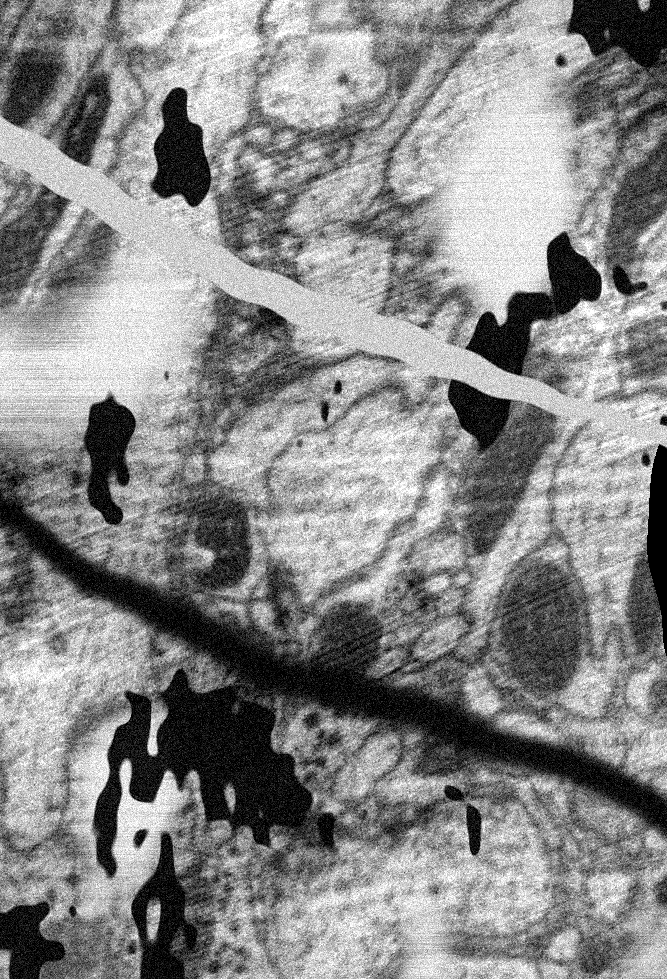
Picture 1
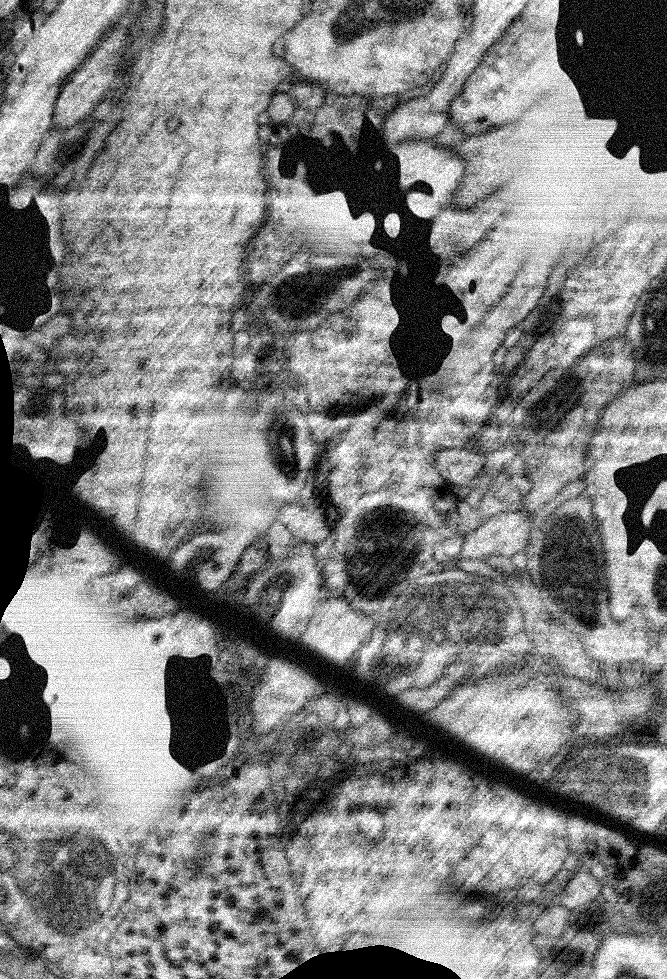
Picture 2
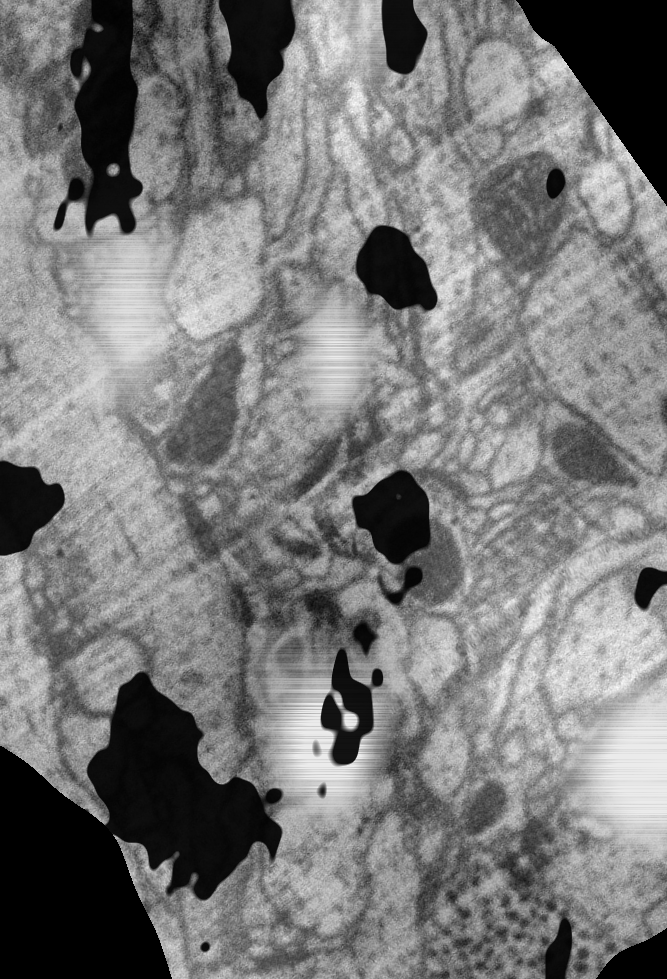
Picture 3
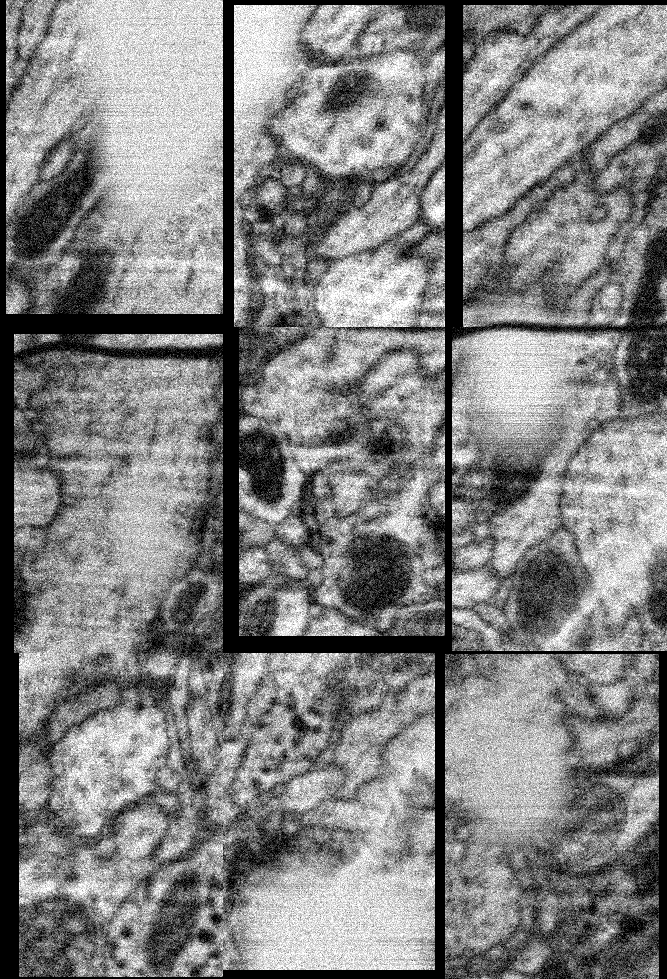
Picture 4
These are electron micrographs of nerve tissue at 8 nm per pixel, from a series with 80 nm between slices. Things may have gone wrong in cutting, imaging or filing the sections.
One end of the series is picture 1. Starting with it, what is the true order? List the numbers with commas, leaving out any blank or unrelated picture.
1, 4, 2, 3

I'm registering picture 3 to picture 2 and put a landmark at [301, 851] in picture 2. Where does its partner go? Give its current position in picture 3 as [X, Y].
[549, 874]

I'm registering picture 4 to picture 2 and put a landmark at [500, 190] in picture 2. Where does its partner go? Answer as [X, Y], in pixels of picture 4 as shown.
[490, 283]

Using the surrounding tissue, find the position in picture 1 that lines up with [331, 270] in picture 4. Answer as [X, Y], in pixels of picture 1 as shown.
[312, 236]

